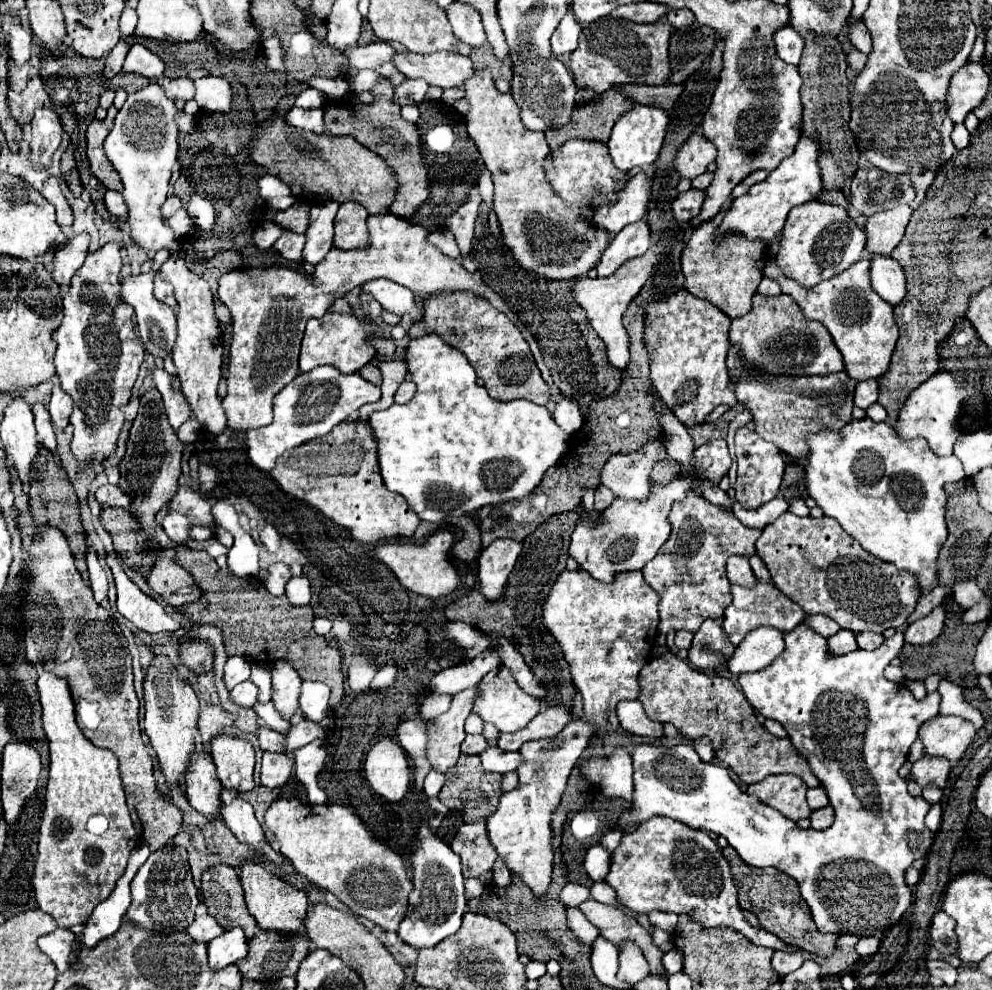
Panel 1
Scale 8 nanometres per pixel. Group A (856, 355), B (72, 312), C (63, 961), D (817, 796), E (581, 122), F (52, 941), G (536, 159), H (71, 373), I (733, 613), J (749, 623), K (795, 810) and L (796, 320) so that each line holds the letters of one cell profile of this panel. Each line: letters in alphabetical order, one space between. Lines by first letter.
A
B H
C F
D
E
G
I J
K
L

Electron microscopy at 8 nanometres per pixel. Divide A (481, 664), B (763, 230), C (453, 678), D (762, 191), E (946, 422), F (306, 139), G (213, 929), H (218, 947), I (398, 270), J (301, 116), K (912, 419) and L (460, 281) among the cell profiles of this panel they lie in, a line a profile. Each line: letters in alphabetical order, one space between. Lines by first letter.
A C
B D
E K
F
G
H
I L
J

